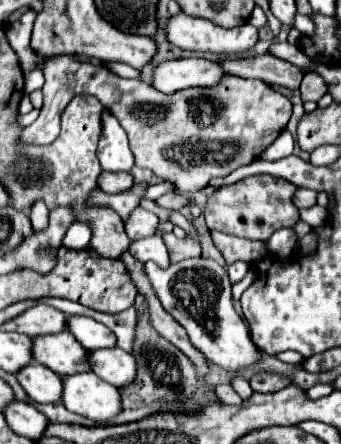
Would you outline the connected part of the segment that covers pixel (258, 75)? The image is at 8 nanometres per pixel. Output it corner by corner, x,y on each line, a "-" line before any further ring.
255,55
255,57
237,57
237,59
223,59
223,61
217,61
221,63
221,69
229,75
239,75
239,77
249,77
249,79
263,79
265,83
269,85
281,85
281,87
287,87
287,89
299,89
301,85
301,79
303,79
303,73
299,67
291,65
291,63
285,63
283,59
271,59
271,55

